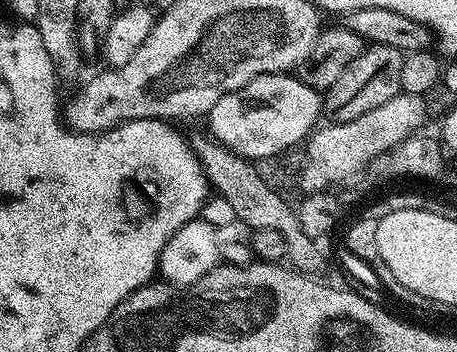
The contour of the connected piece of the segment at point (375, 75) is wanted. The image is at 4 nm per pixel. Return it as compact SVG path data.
M368 45L341 76L322 95L321 110L327 114L332 123L357 120L357 116L365 116L365 112L373 112L373 108L381 108L385 100L393 100L401 92L401 64L403 53L397 48L388 46Z

